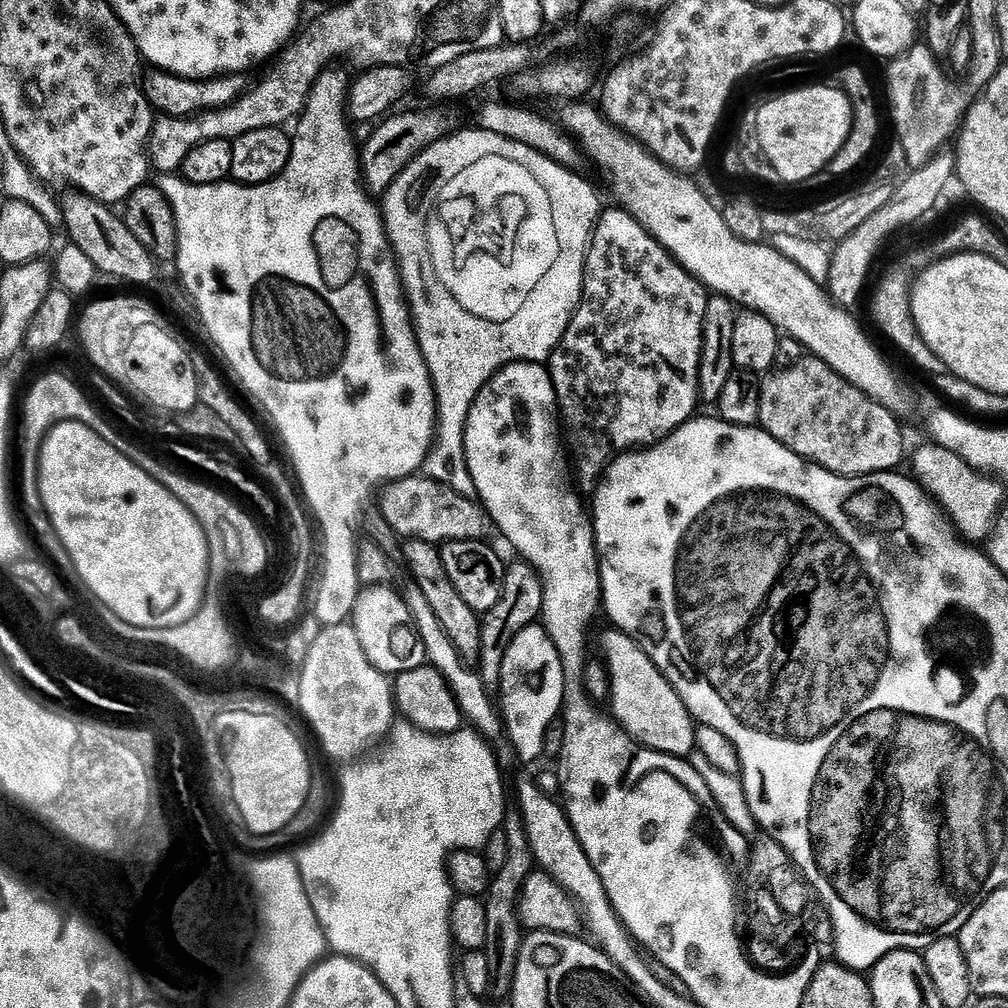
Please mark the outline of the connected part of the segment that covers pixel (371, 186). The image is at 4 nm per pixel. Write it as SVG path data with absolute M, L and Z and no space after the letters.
M404 112L401 116L389 115L375 125L370 138L362 145L360 157L360 171L362 183L373 197L383 197L390 190L390 186L410 166L410 162L421 156L436 140L449 135L447 120L436 114L424 115L420 112Z

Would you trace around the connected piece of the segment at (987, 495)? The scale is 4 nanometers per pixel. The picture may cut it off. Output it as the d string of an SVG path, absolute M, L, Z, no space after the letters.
M927 443L913 454L911 475L939 505L943 515L950 521L951 527L965 541L987 541L992 536L996 521L1002 512L1000 507L1004 504L1005 485L999 479L981 472L979 468L971 468L958 454L946 450L940 444Z

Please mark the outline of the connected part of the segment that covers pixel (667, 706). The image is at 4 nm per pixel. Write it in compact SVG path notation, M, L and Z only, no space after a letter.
M611 630L604 636L604 660L608 663L608 672L612 675L612 708L615 719L621 728L639 742L643 747L653 752L664 752L667 756L688 758L693 755L696 747L697 725L692 719L692 713L682 702L680 695L672 689L672 684L660 672L660 667L647 656L639 643L627 632Z

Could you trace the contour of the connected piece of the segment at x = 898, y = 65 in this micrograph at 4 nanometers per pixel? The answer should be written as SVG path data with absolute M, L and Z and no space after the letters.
M917 42L887 65L888 84L892 87L892 120L896 123L895 139L906 150L908 168L926 166L936 153L949 143L961 127L966 112L964 96L956 92L940 69L941 61L932 55L927 43Z

